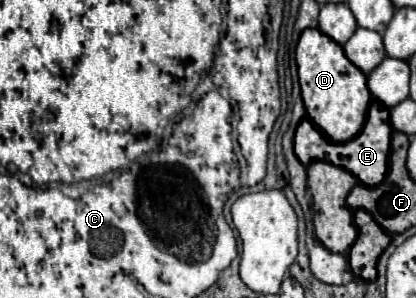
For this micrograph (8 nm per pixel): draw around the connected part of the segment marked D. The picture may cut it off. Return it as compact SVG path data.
M308 28L302 32L296 46L296 64L302 98L310 120L334 142L348 142L354 138L362 130L372 98L366 88L366 74L360 68L354 68L354 64L346 60L342 46L318 28Z

